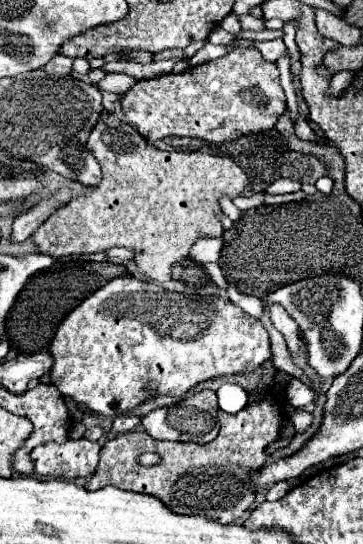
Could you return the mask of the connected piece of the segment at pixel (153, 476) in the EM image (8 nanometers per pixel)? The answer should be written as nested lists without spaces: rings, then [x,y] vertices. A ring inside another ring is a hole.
[[[267,392],[261,400],[247,404],[237,414],[218,410],[219,436],[209,444],[183,444],[183,442],[161,442],[151,438],[147,432],[125,432],[105,442],[101,448],[101,460],[97,472],[89,478],[87,490],[99,490],[103,486],[115,486],[121,490],[141,492],[159,498],[167,508],[177,514],[207,516],[219,520],[219,524],[231,524],[241,518],[255,502],[255,486],[251,474],[265,464],[265,448],[279,438],[283,426],[281,402],[275,394]],[[135,450],[157,452],[163,462],[151,468],[135,462]]]

